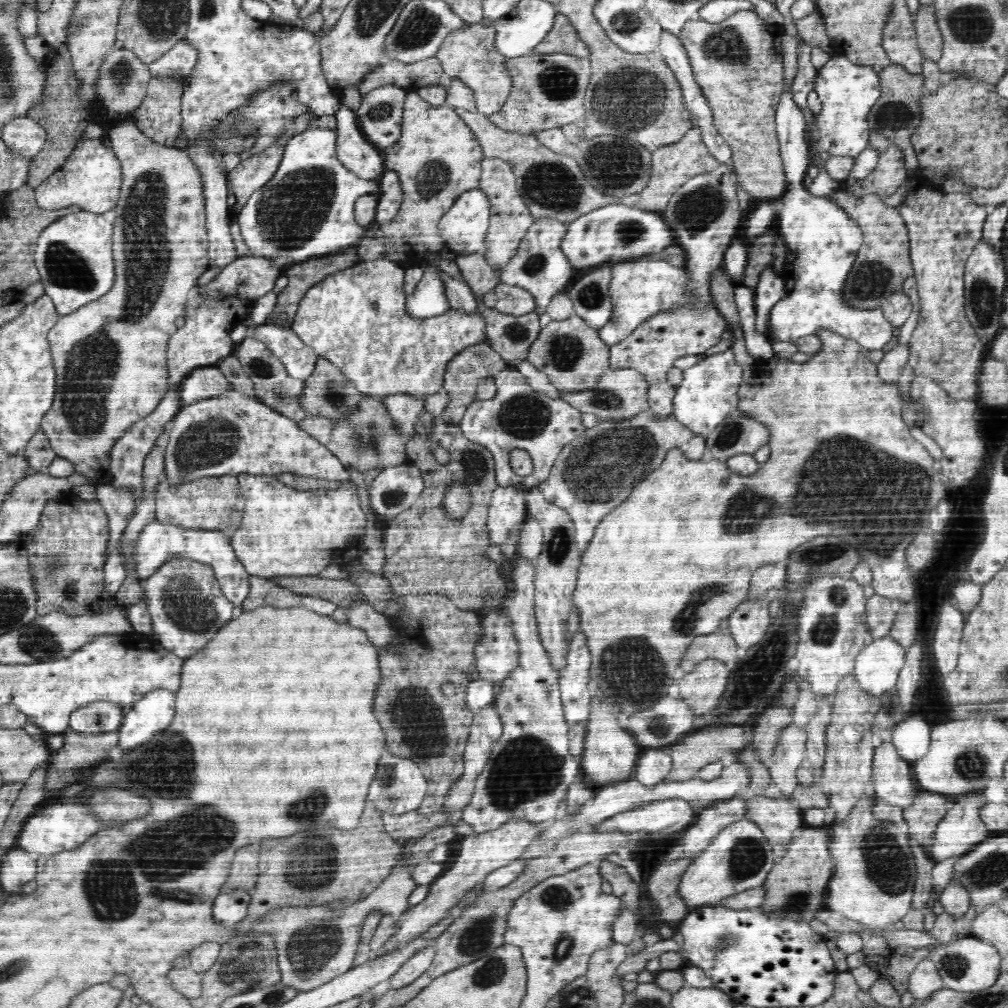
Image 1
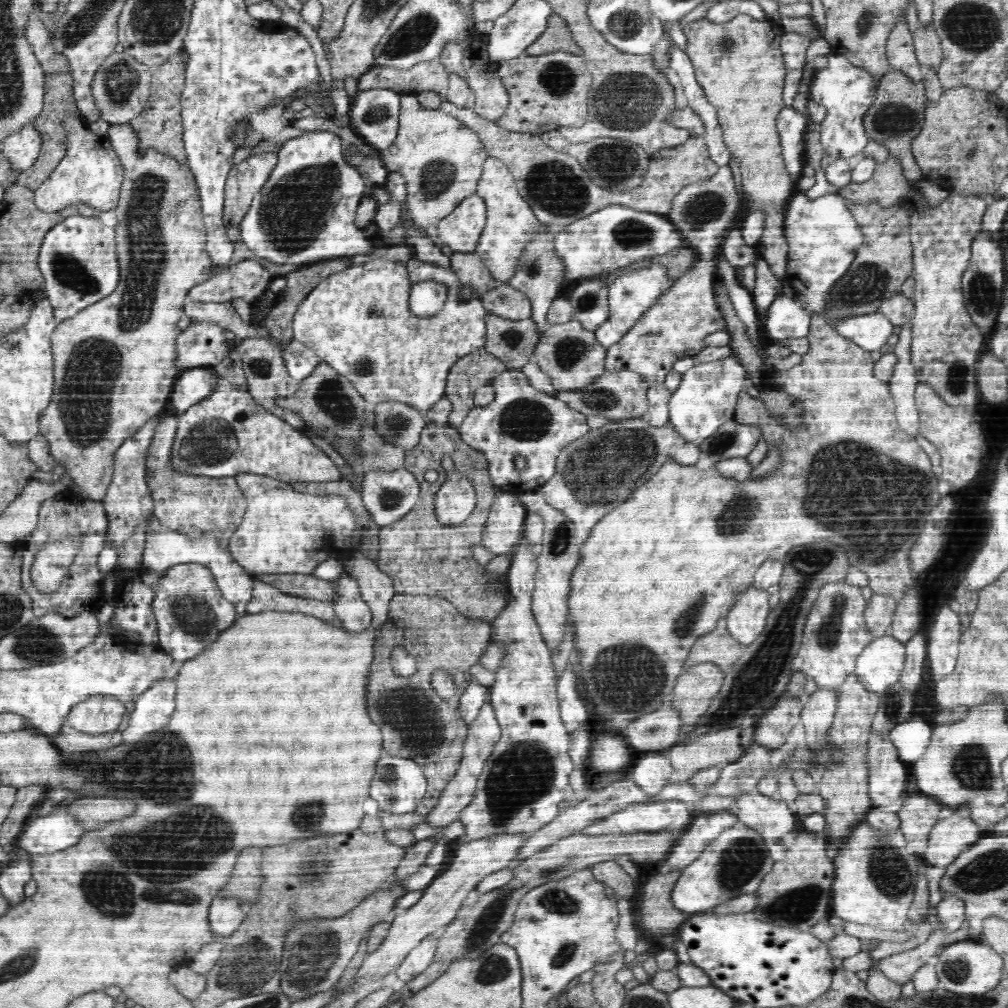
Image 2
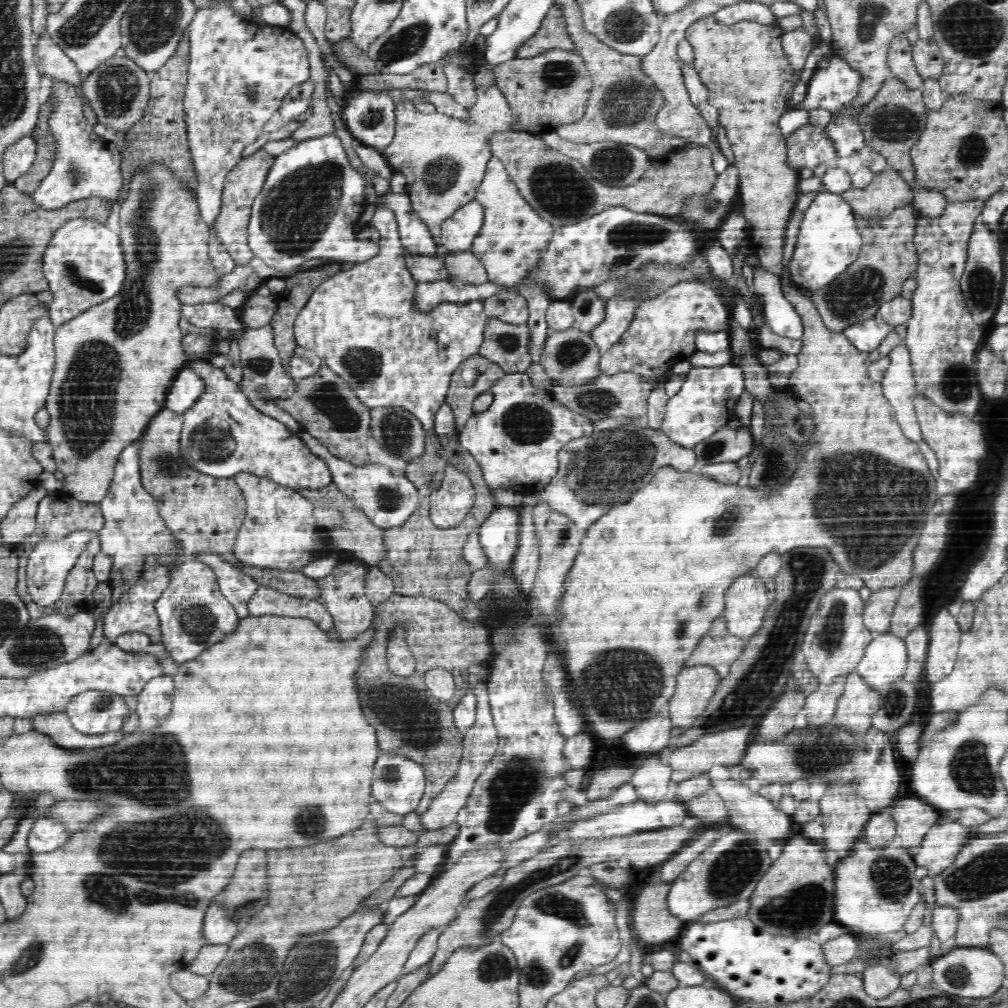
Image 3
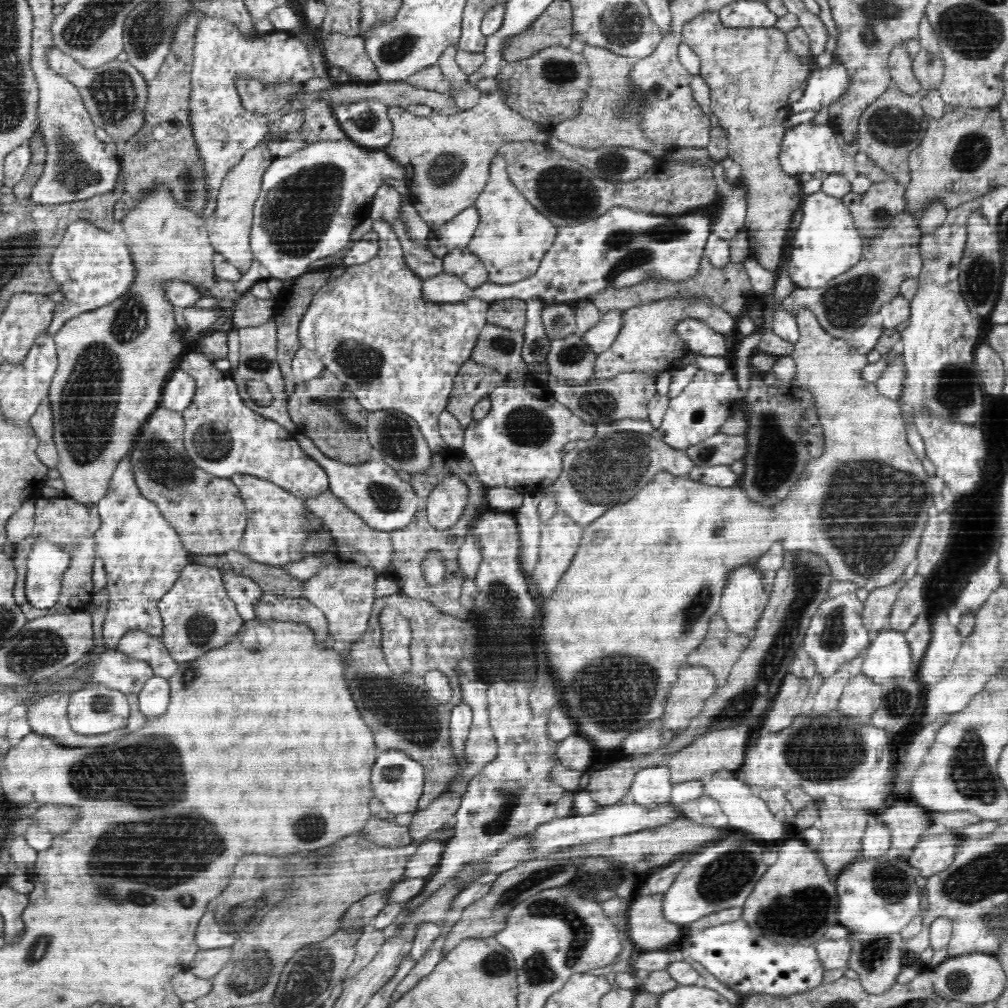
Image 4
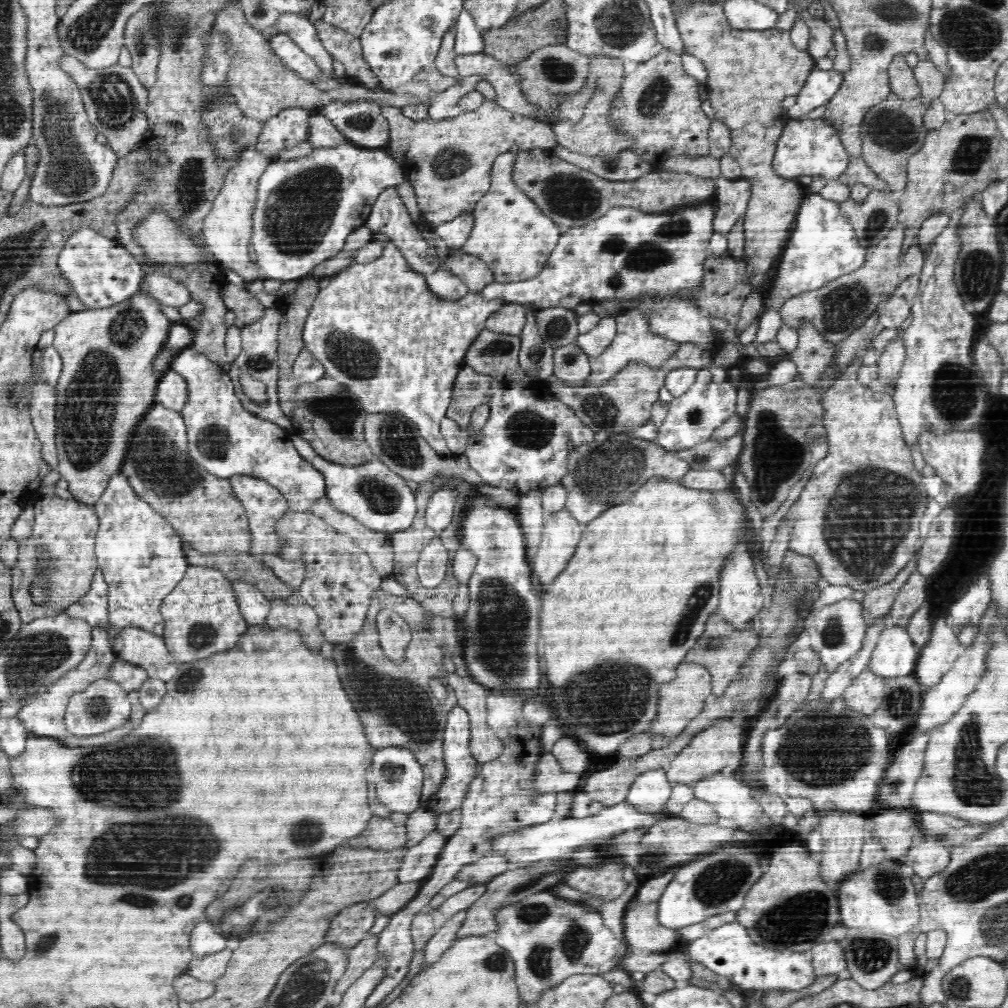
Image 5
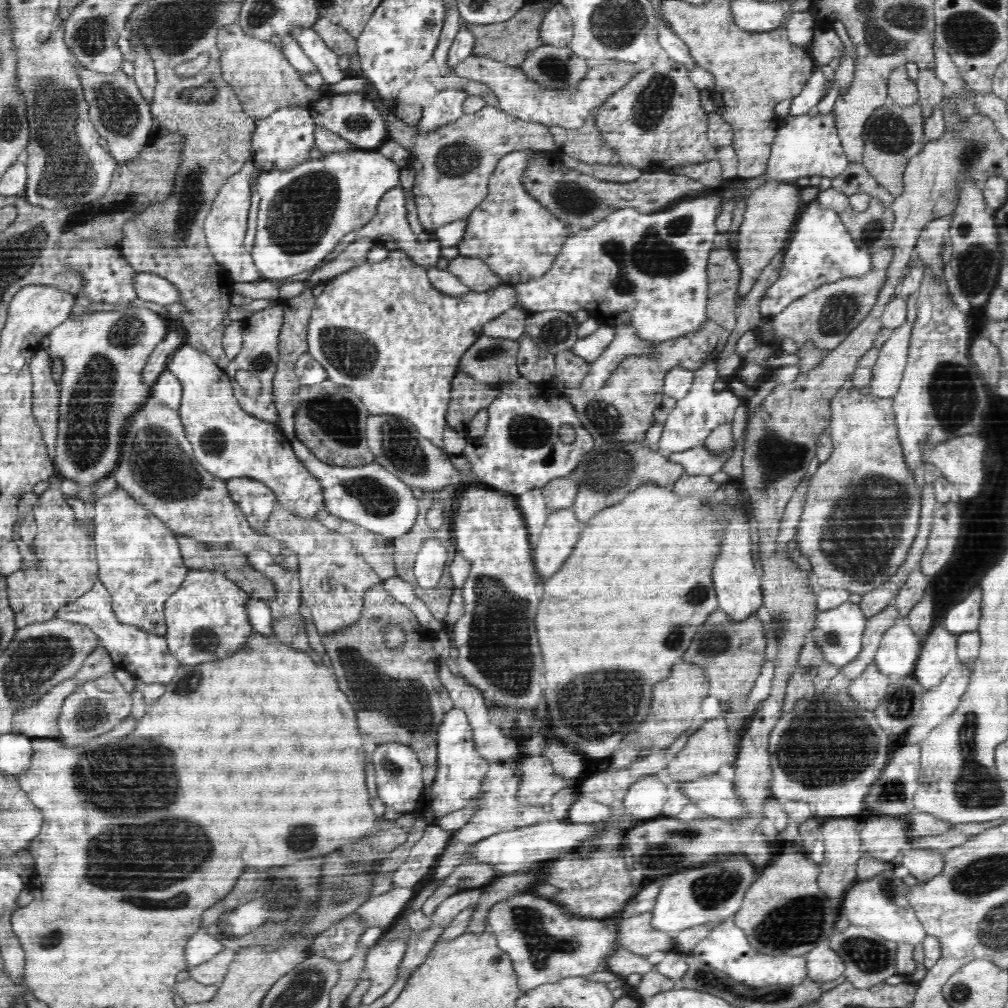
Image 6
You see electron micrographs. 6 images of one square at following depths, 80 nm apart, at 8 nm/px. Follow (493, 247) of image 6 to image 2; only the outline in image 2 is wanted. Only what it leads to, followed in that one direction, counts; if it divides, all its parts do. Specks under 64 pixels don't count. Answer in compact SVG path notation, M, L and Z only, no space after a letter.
M488 157L483 164L483 173L477 184L476 194L481 195L487 208L487 223L479 238L475 252L498 284L510 282L518 258L526 250L526 244L545 226L540 222L530 205L517 191L516 179L499 158Z

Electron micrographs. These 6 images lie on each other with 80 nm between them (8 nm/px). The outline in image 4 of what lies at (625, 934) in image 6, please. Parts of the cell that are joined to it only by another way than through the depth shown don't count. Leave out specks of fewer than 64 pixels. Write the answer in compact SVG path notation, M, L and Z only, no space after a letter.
M665 894L648 897L634 896L626 912L628 919L626 935L636 948L636 952L662 949L684 935L681 925L668 922L663 917Z

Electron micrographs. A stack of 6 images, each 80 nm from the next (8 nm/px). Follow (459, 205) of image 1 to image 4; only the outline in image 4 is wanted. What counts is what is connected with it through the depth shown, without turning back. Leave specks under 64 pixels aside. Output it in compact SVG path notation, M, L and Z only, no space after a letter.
M466 207L466 210L456 214L448 222L444 222L437 230L439 241L449 250L464 249L474 236L480 221L477 207Z

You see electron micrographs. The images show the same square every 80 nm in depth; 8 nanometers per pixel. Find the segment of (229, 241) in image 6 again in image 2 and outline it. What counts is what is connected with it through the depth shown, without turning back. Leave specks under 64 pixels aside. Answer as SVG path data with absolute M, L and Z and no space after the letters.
M262 152L250 155L230 170L224 186L224 225L233 244L241 239L240 222L250 210L254 195L258 195L269 179L277 160L277 153Z

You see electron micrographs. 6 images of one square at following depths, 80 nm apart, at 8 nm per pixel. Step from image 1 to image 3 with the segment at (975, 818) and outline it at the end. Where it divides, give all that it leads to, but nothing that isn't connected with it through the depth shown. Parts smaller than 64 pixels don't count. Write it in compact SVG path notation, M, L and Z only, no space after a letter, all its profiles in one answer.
M961 822L934 826L919 844L920 852L913 857L914 863L927 868L929 876L934 877L950 867L965 844L975 836L975 828L965 827Z

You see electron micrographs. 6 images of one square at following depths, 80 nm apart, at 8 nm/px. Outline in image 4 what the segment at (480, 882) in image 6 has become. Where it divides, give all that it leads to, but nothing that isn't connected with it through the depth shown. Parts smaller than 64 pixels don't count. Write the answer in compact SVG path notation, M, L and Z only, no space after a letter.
M530 836L520 837L512 841L490 857L486 865L486 874L500 874L514 869L523 860L528 858L528 852L532 850Z

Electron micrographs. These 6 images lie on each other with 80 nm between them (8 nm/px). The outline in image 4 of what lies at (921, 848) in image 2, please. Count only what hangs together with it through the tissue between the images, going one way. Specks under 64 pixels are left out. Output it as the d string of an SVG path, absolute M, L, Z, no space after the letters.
M898 802L880 814L880 823L890 829L891 851L908 854L926 835L922 832L930 826L930 818L924 808Z

